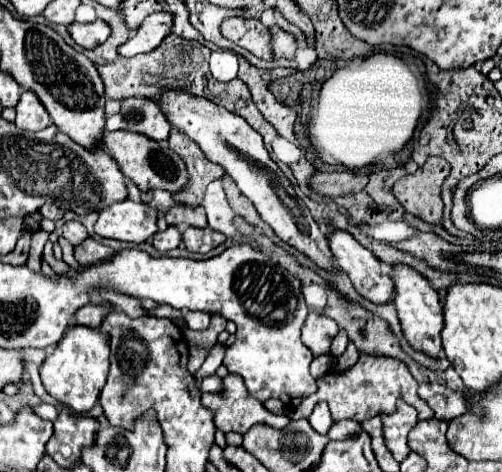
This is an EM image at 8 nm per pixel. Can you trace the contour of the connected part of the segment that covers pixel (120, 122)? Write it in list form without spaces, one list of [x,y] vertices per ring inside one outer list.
[[[128,97],[122,101],[120,113],[106,121],[106,129],[110,131],[128,129],[128,131],[144,133],[154,141],[164,141],[170,135],[172,125],[164,117],[160,107],[154,105],[154,101],[144,97]]]

